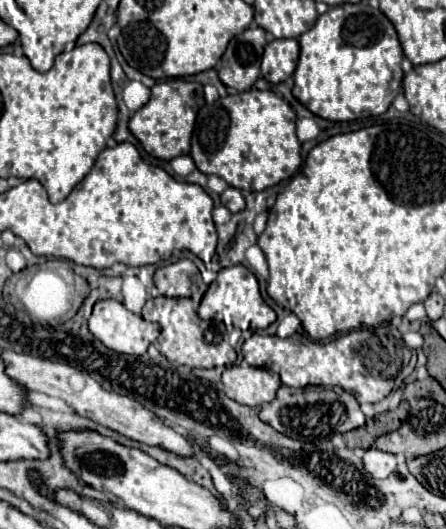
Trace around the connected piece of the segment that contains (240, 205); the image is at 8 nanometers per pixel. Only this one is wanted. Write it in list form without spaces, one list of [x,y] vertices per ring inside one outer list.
[[[228,187],[220,195],[220,199],[222,199],[222,205],[226,205],[232,213],[238,213],[238,211],[244,209],[244,197],[242,197],[242,193],[236,187]]]

